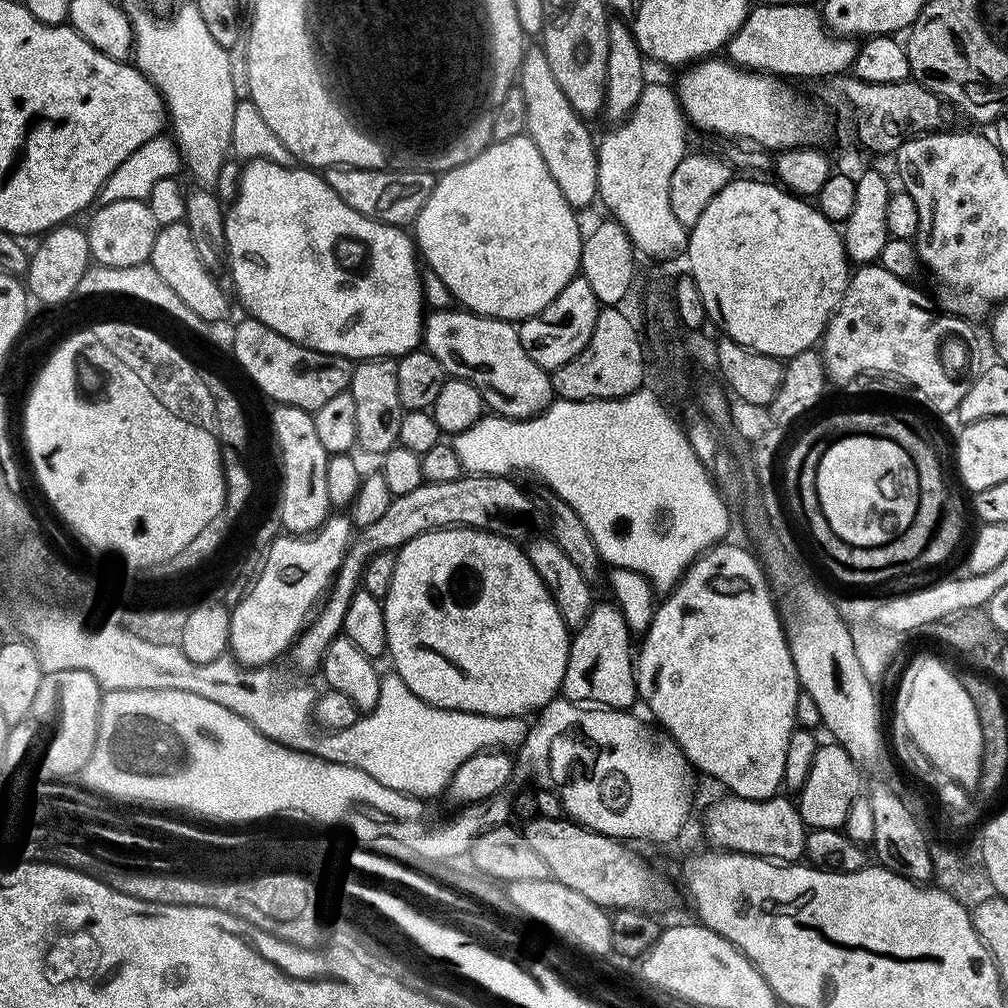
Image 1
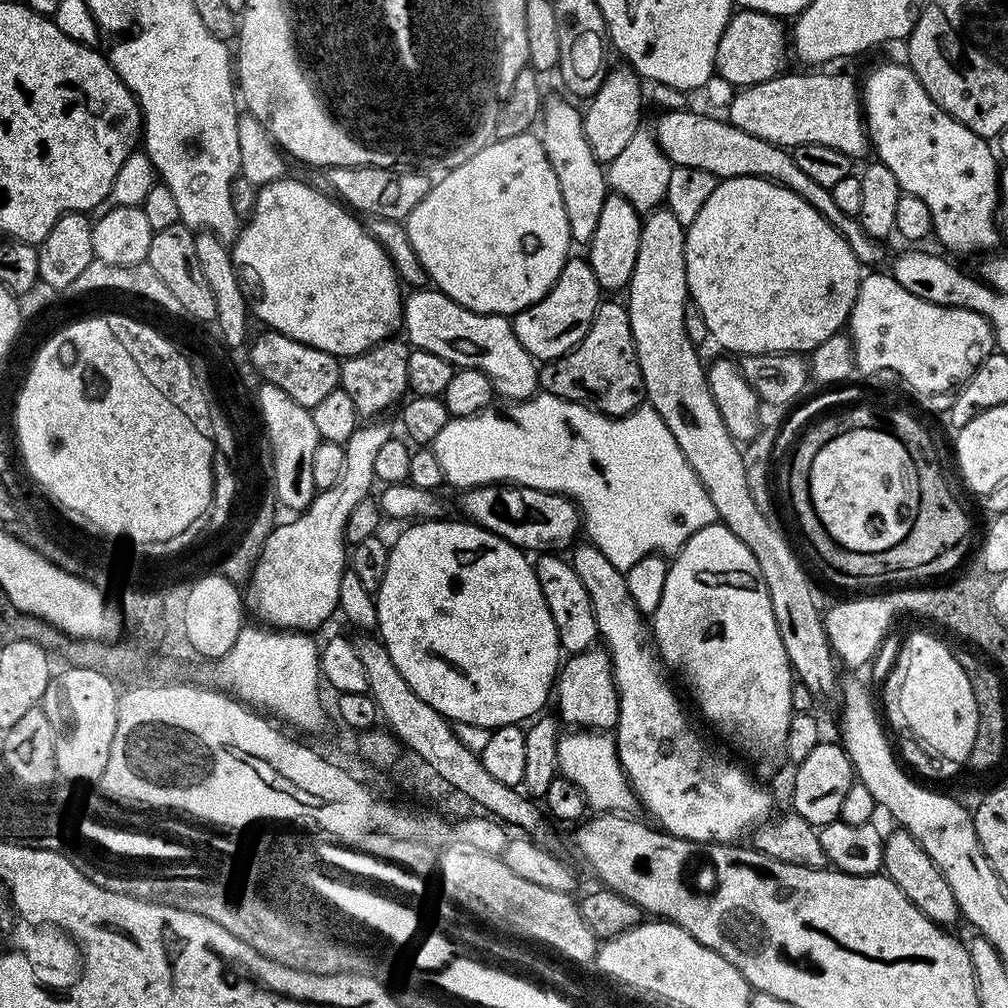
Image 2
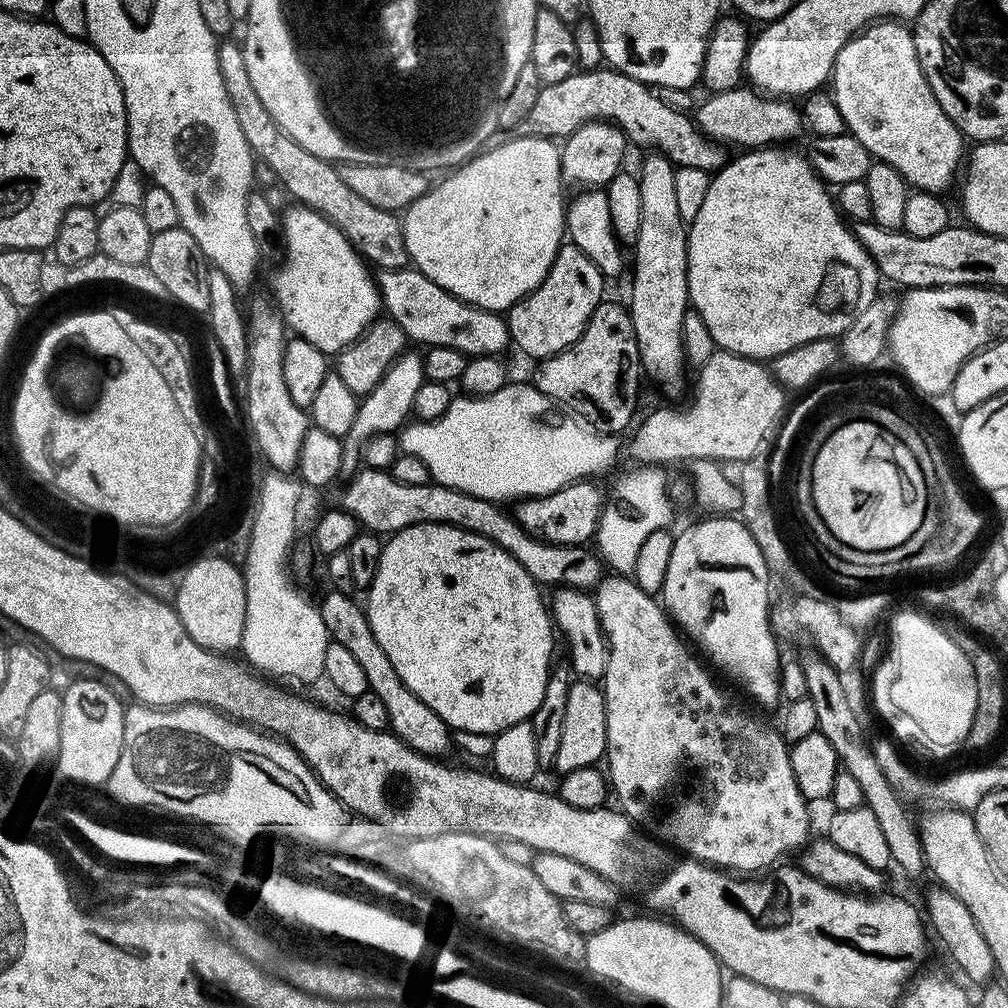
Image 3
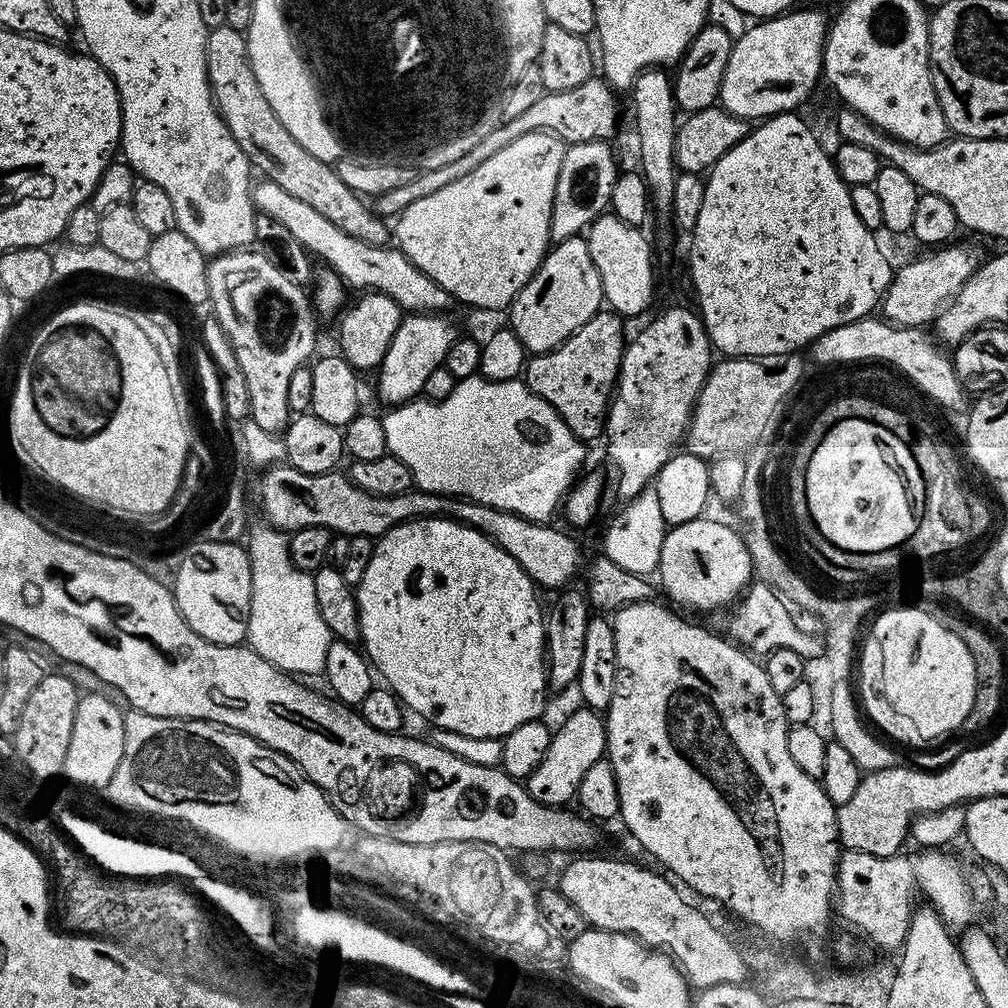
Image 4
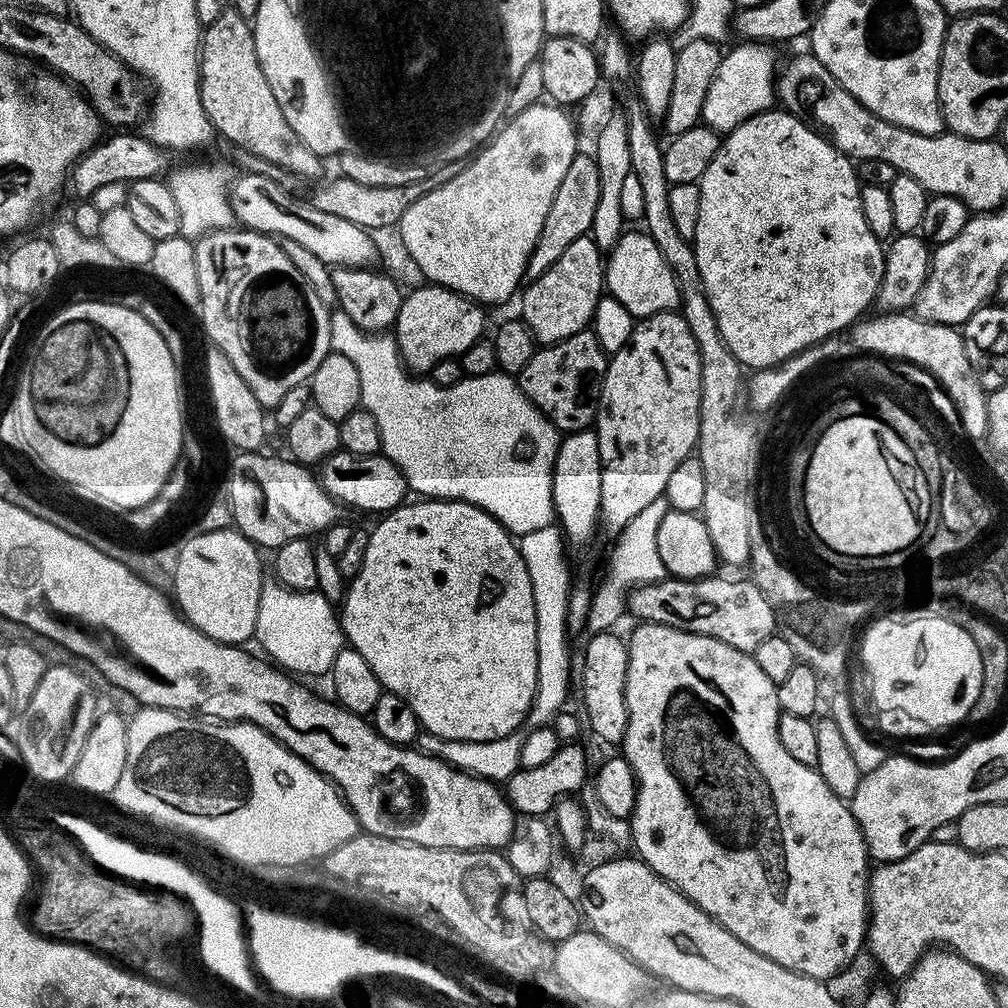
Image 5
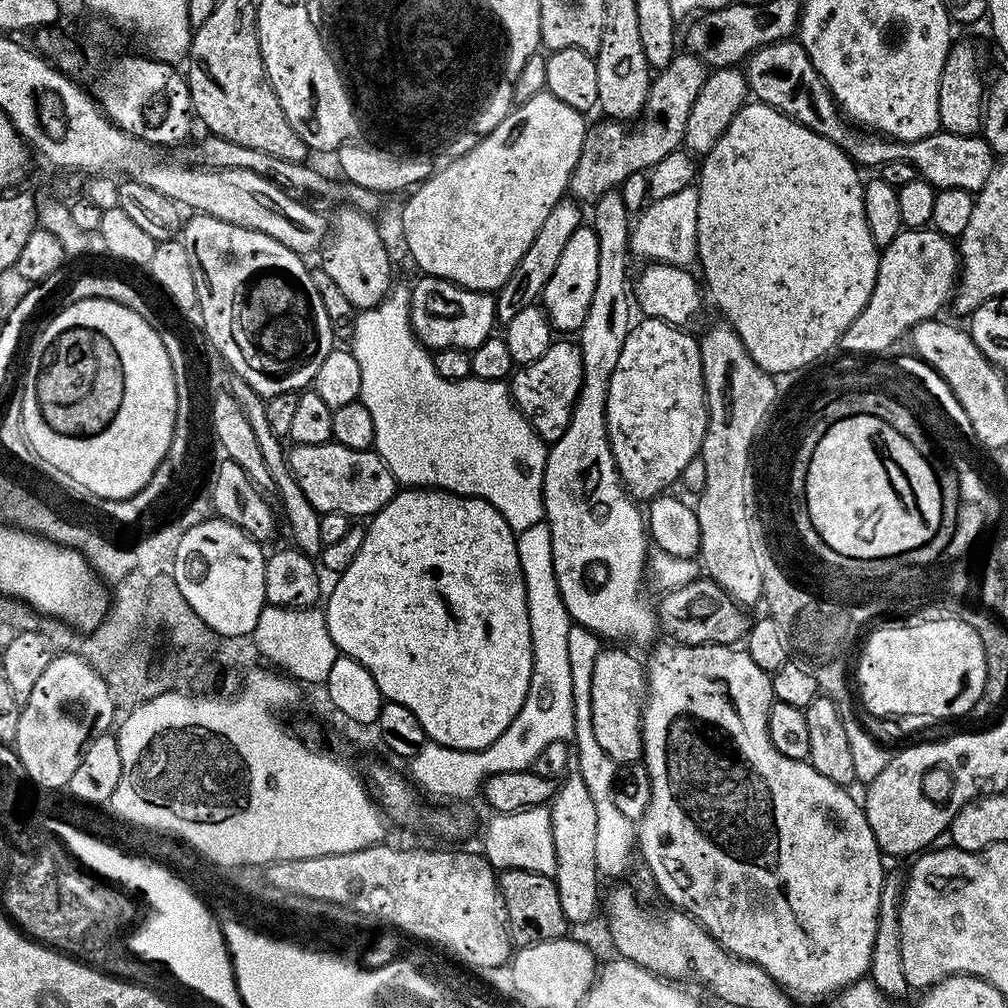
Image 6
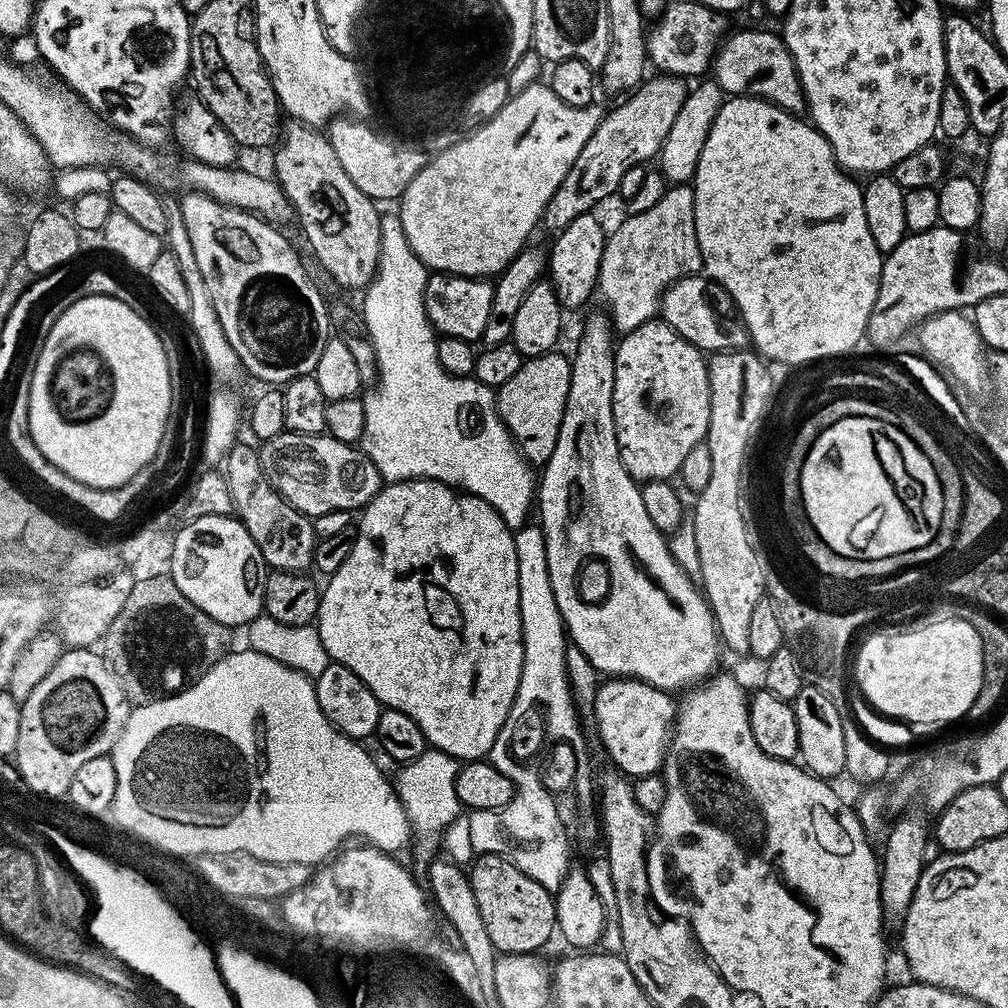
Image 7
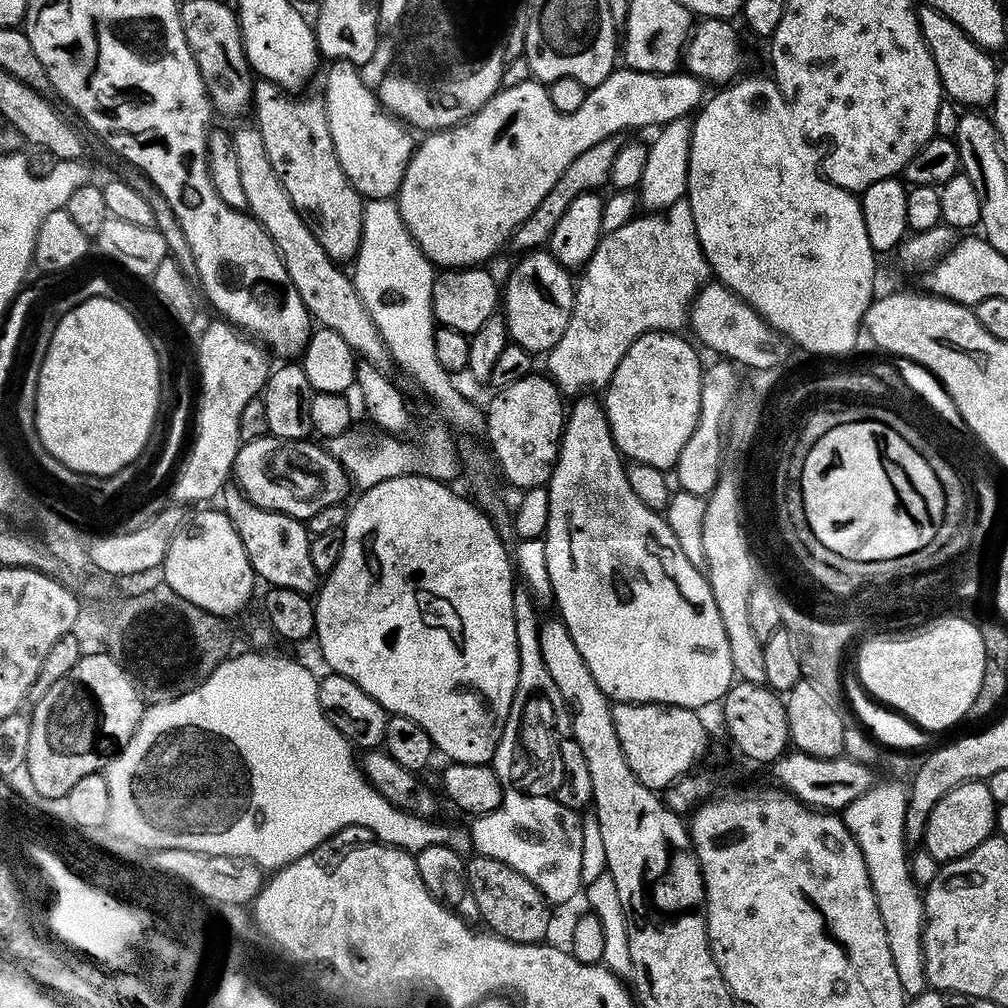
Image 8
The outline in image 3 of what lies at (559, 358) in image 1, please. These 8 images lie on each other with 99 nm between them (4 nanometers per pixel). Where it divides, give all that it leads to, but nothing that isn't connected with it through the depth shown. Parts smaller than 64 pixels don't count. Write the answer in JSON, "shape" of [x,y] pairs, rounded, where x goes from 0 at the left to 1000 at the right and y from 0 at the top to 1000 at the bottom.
{"shape":[[[566,240],[557,241],[554,252],[538,280],[526,292],[522,292],[509,306],[502,311],[504,322],[504,335],[509,342],[513,341],[524,353],[529,353],[529,358],[535,359],[562,347],[581,327],[585,319],[585,312],[600,297],[599,282],[601,276],[569,244]]]}

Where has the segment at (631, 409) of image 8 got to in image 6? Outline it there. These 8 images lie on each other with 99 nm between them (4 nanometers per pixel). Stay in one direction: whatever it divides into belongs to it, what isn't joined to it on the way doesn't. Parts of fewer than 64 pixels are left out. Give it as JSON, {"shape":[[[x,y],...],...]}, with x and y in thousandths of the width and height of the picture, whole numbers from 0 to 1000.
{"shape":[[[639,315],[636,318],[636,321],[634,318],[624,325],[621,343],[617,343],[617,351],[613,351],[613,363],[609,363],[609,371],[605,371],[601,391],[601,427],[611,465],[615,467],[615,479],[622,484],[624,492],[643,498],[666,485],[663,483],[676,475],[685,456],[694,452],[702,422],[702,394],[698,391],[691,334],[660,317]]]}

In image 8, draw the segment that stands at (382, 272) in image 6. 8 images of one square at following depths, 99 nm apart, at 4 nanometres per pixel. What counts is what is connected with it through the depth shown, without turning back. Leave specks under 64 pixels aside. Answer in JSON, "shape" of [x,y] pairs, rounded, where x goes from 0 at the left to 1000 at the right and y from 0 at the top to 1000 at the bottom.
{"shape":[[[261,77],[255,78],[250,84],[250,101],[248,104],[249,110],[254,110],[254,119],[252,126],[260,133],[260,145],[264,145],[264,154],[268,156],[268,165],[272,165],[272,169],[276,173],[276,177],[280,181],[280,185],[284,188],[284,192],[288,192],[288,200],[292,200],[292,204],[296,208],[296,212],[304,220],[304,224],[312,232],[312,236],[315,236],[315,240],[319,244],[319,248],[323,248],[323,252],[327,257],[334,260],[348,259],[354,248],[357,247],[357,237],[359,236],[359,212],[361,211],[361,198],[353,186],[343,177],[343,173],[339,169],[339,165],[335,161],[333,151],[331,149],[331,141],[327,137],[327,125],[325,118],[321,112],[321,101],[316,94],[313,95],[298,95],[302,93],[291,93],[289,90],[277,87],[272,81]]]}

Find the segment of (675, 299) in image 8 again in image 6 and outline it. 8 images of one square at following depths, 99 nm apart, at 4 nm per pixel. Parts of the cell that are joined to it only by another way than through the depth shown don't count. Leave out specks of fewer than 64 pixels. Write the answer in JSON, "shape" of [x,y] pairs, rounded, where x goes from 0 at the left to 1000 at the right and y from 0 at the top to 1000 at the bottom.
{"shape":[[[688,185],[672,188],[661,196],[647,198],[639,209],[630,215],[627,224],[627,234],[623,238],[623,245],[628,255],[636,254],[636,259],[650,260],[652,262],[674,262],[683,264],[691,257],[690,245],[692,244],[692,196],[693,186]]]}

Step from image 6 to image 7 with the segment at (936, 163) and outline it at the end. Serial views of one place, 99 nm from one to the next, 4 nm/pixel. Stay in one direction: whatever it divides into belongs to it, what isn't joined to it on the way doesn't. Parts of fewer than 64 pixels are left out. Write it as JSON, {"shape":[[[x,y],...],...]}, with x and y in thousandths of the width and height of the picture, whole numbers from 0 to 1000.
{"shape":[[[746,28],[739,32],[728,32],[719,35],[714,47],[710,49],[710,59],[706,61],[704,71],[711,85],[723,96],[750,95],[754,99],[771,103],[779,111],[797,112],[800,107],[798,90],[790,77],[788,58],[778,45],[777,35],[749,32]]]}

